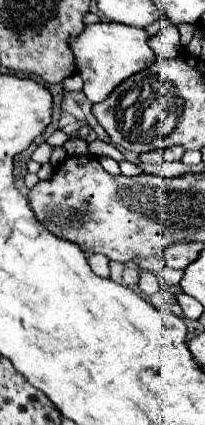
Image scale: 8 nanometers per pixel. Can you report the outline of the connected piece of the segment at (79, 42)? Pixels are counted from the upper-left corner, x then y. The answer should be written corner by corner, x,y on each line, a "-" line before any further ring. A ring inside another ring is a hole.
98,22
86,26
84,32
72,40
72,50
76,56
78,74
84,80
84,94
88,96
88,100
90,102
106,100
118,84
154,64
158,56
148,42
150,34
142,28
132,28
116,22

